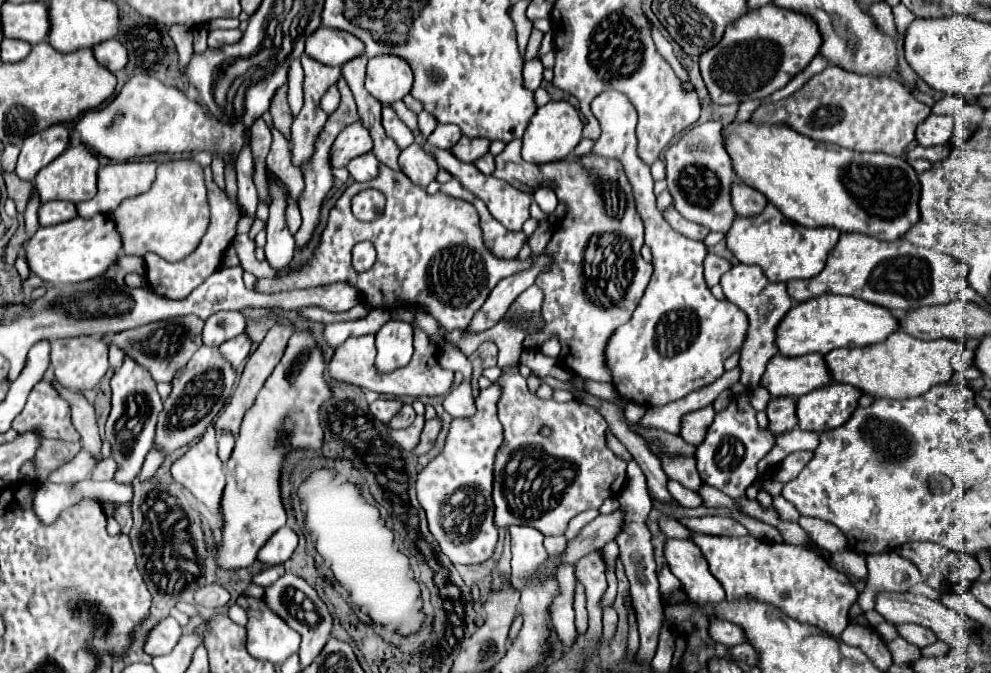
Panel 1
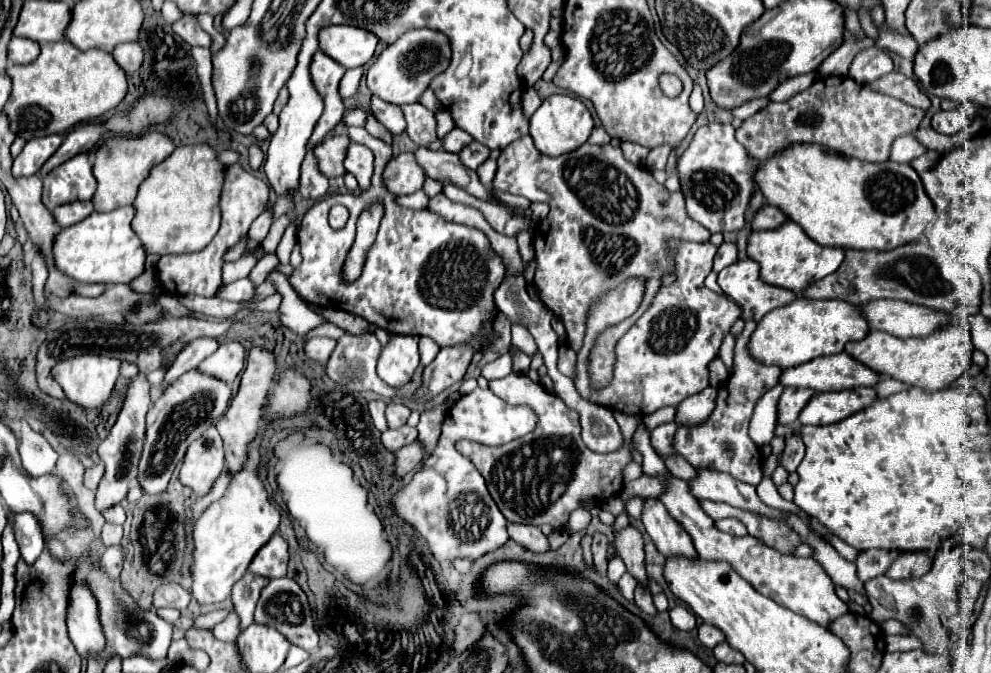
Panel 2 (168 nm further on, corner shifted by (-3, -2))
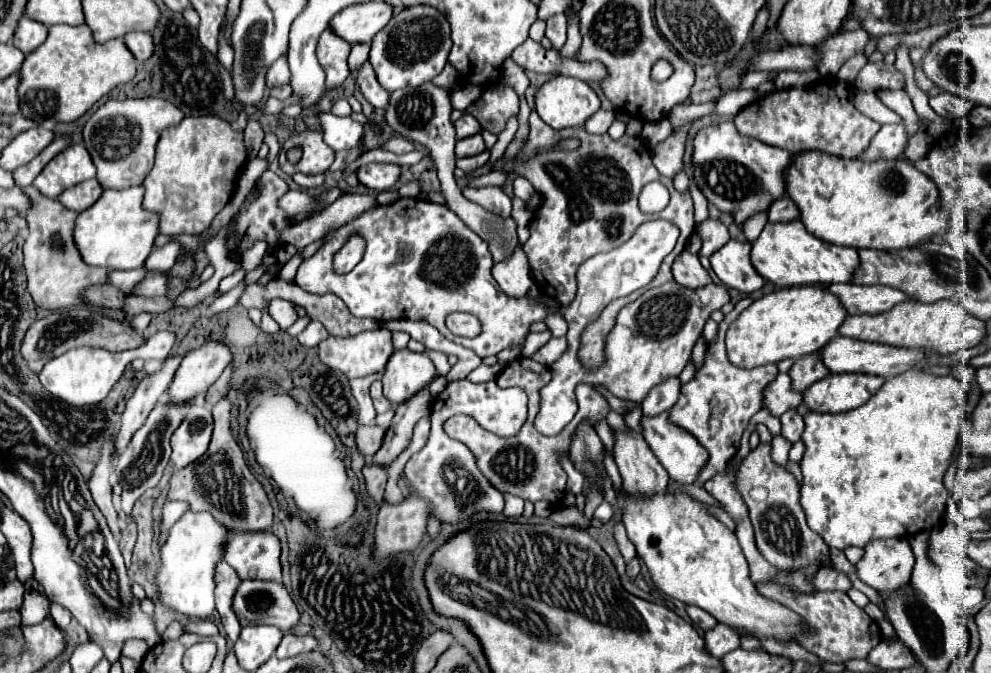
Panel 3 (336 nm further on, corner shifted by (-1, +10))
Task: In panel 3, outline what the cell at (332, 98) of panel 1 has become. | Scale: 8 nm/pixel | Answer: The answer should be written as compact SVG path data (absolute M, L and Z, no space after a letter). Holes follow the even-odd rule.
M366 43L352 45L350 57L348 57L348 67L350 67L350 71L354 73L354 69L358 69L358 65L362 65L362 63L366 63L366 61L368 61L368 45L366 45Z

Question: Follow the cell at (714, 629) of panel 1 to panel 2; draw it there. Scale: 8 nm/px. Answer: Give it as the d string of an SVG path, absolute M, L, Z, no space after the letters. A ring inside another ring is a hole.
M702 623L702 625L698 627L698 639L700 639L702 645L706 645L706 647L712 649L712 647L716 647L718 643L724 641L724 635L722 635L716 627L710 627L710 625Z

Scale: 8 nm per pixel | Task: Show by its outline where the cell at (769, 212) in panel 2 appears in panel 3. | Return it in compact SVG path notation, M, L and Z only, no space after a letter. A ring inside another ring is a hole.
M786 195L780 197L780 201L774 201L768 209L768 221L792 221L798 217L800 217L798 207Z

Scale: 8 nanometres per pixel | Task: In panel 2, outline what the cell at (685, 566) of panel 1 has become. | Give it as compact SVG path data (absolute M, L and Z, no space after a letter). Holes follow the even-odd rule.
M644 499L642 509L642 523L646 533L656 543L658 551L666 557L668 553L684 553L686 557L696 557L694 545L690 535L684 527L668 513L660 499Z

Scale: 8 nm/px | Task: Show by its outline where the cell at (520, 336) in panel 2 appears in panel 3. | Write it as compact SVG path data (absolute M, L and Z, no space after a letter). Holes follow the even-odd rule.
M518 247L508 261L494 265L492 275L508 297L524 297L526 291L534 285L530 265L522 247Z

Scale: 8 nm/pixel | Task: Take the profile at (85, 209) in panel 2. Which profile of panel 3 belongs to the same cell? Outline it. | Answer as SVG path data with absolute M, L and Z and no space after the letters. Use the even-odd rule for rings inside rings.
M90 179L82 185L76 185L76 187L70 187L66 189L66 193L62 193L58 197L58 201L70 209L70 211L76 211L76 213L82 213L84 209L88 209L90 205L94 205L98 201L98 197L102 195L102 187L96 179Z

